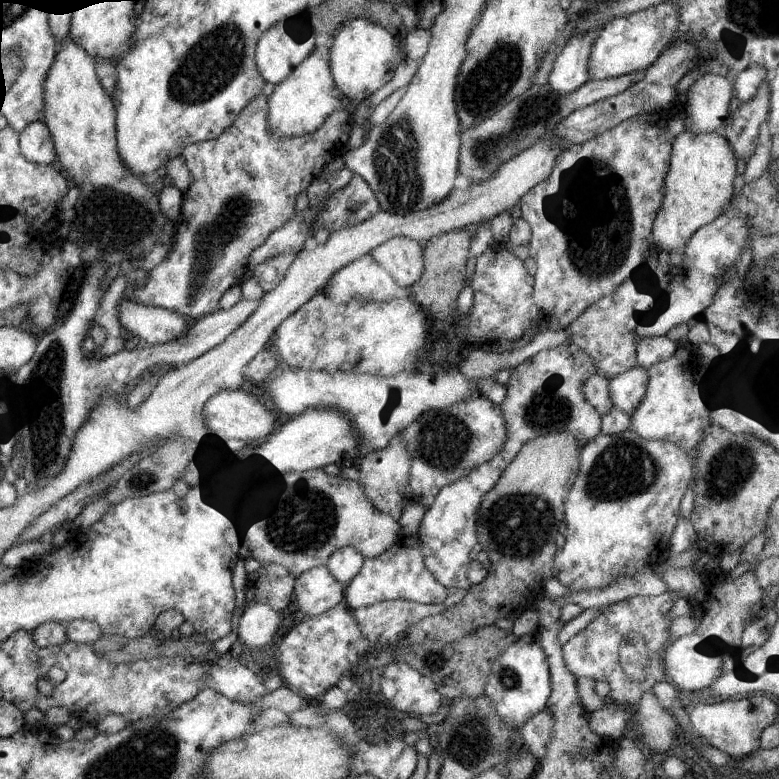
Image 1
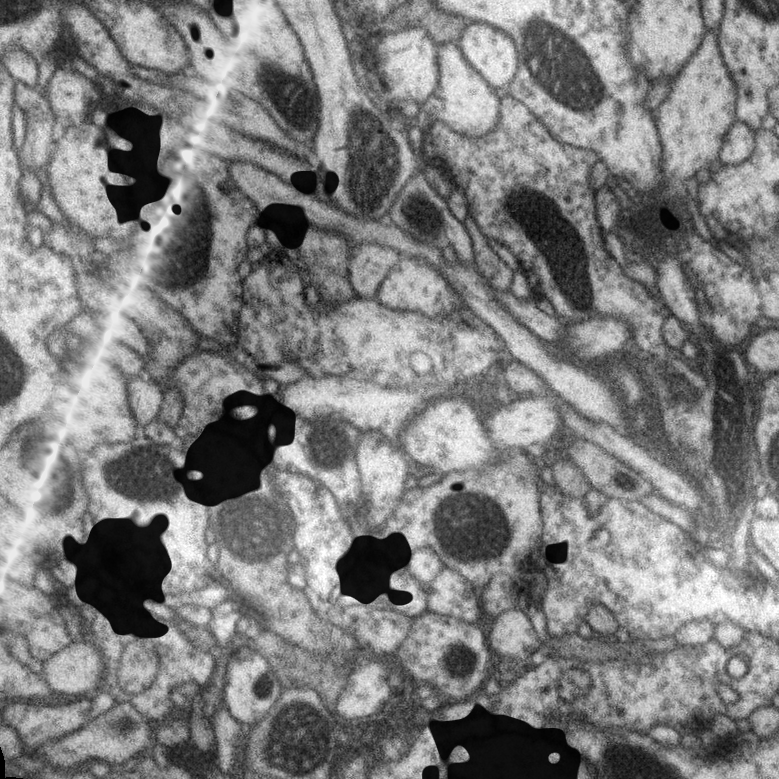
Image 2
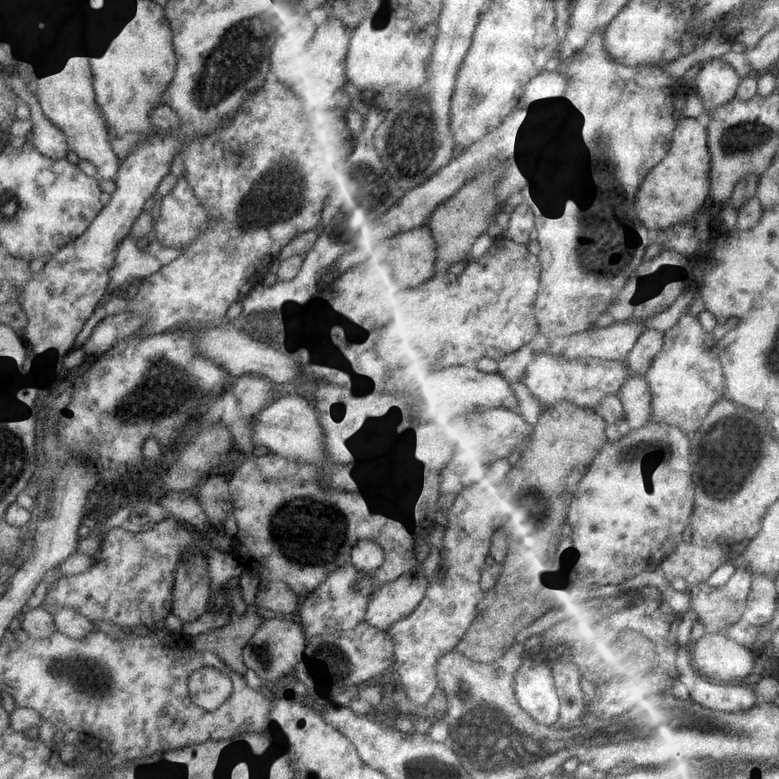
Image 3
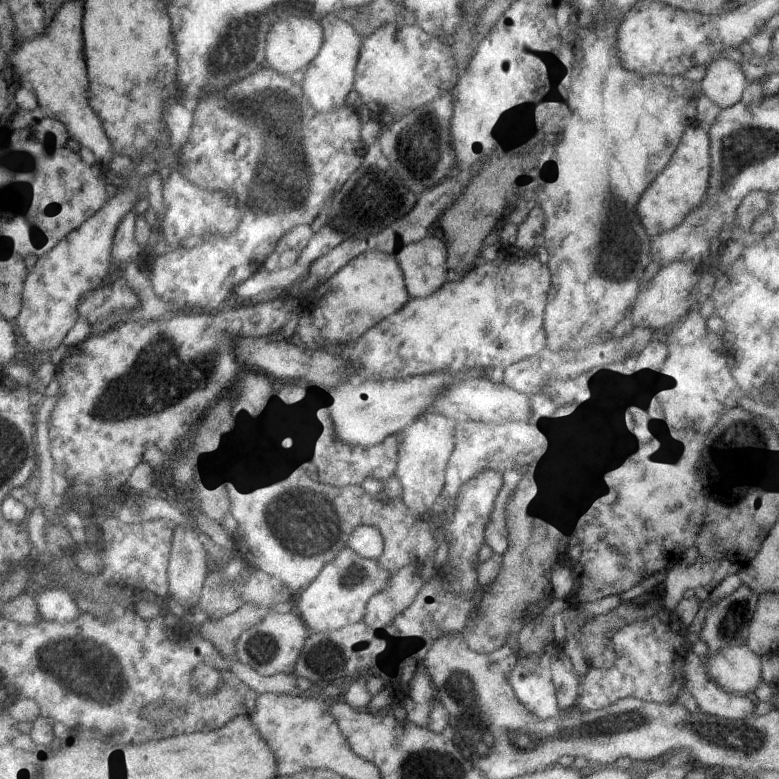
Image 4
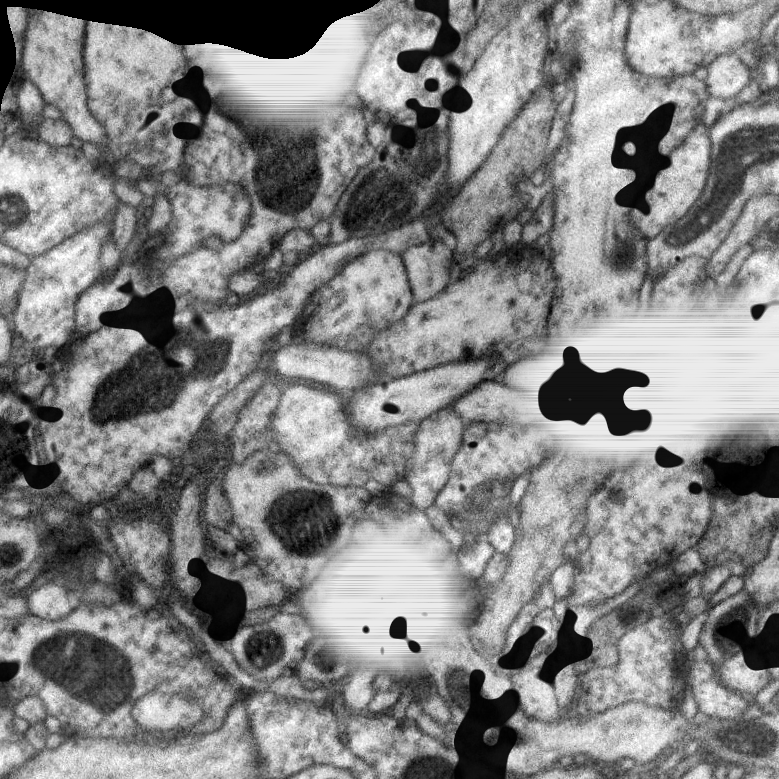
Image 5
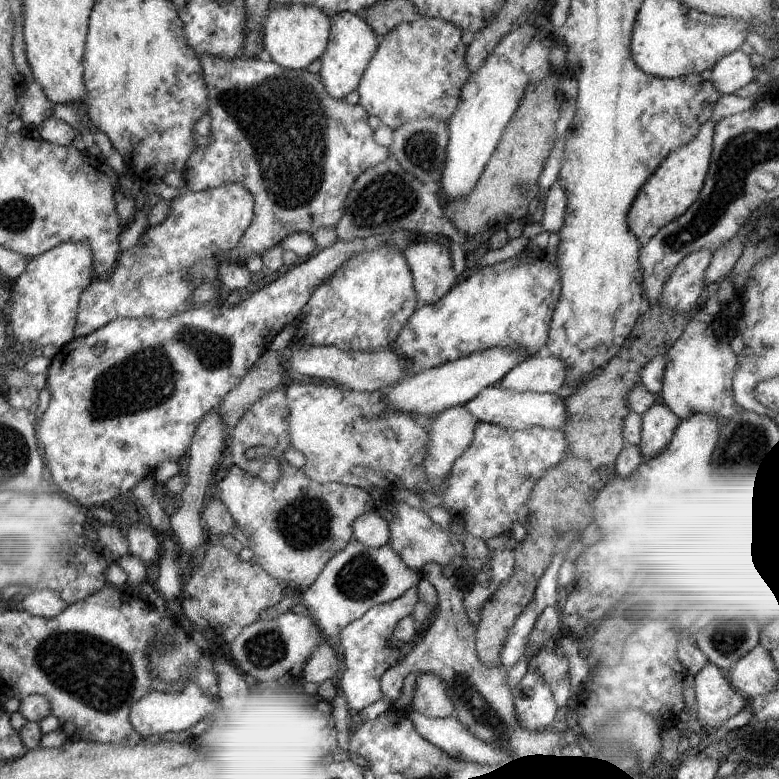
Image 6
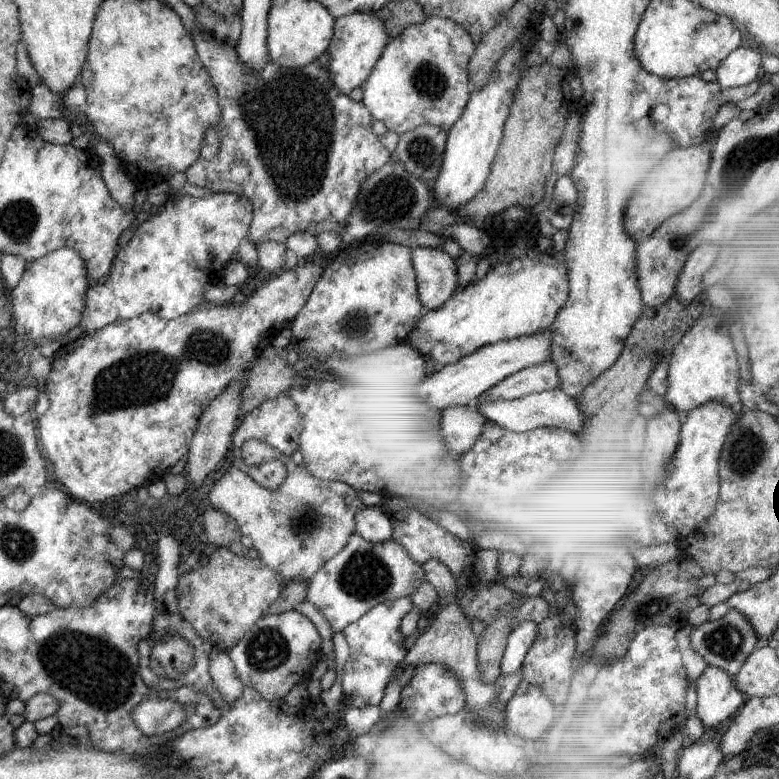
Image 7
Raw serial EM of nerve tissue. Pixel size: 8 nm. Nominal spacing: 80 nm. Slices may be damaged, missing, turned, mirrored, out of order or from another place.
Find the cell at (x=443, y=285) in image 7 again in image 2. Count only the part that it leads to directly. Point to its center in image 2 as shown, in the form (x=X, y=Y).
(x=369, y=263)

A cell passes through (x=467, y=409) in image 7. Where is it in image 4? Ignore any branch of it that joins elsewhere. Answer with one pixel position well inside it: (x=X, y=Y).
(x=426, y=446)

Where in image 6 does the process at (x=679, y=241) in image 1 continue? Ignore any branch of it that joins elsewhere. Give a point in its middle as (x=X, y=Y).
(x=677, y=183)

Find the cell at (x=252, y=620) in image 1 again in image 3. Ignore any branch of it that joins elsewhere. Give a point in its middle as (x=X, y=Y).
(x=274, y=652)

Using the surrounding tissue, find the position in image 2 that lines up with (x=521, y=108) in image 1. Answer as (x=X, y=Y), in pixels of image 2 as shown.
(x=254, y=113)

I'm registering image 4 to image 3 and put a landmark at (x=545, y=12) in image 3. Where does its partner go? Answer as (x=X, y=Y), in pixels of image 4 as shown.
(x=549, y=20)

